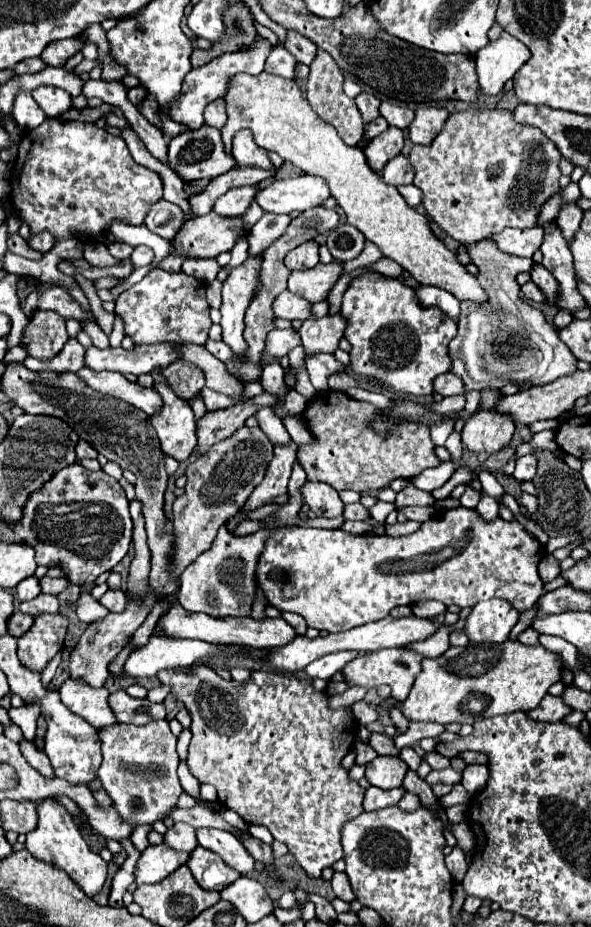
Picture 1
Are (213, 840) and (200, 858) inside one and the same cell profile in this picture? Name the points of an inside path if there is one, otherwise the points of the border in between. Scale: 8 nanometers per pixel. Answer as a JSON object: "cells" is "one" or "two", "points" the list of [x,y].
{"cells":"two","points":[[198,845],[207,850],[212,850],[215,854],[219,854],[232,869],[237,870],[242,875]]}

